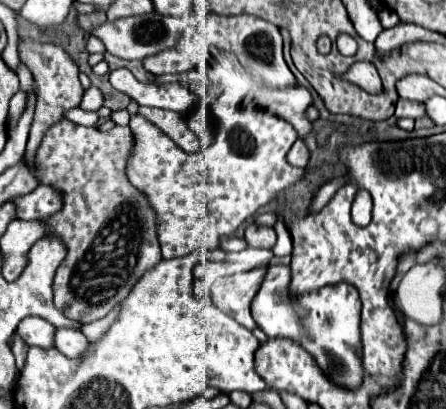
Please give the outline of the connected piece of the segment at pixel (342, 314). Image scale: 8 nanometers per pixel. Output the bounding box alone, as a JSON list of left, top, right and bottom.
[251,265,361,387]

